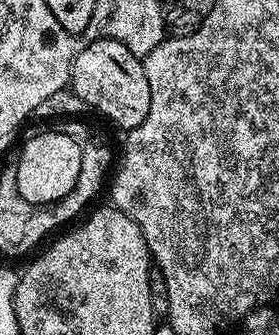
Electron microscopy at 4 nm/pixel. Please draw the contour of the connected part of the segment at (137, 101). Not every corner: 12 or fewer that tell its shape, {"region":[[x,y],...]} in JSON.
{"region":[[106,35],[85,45],[69,88],[120,130],[149,115],[141,58]]}

